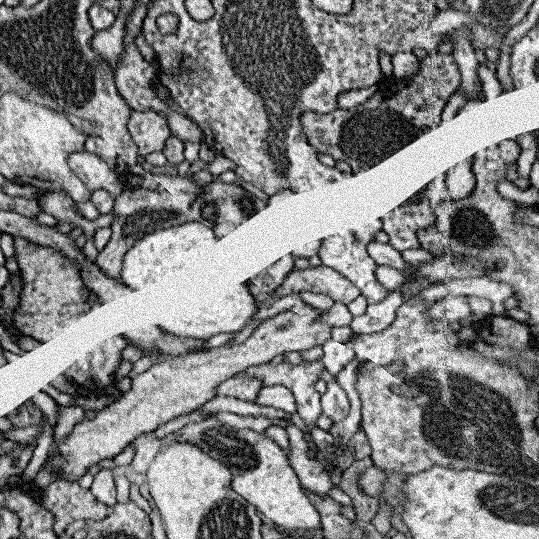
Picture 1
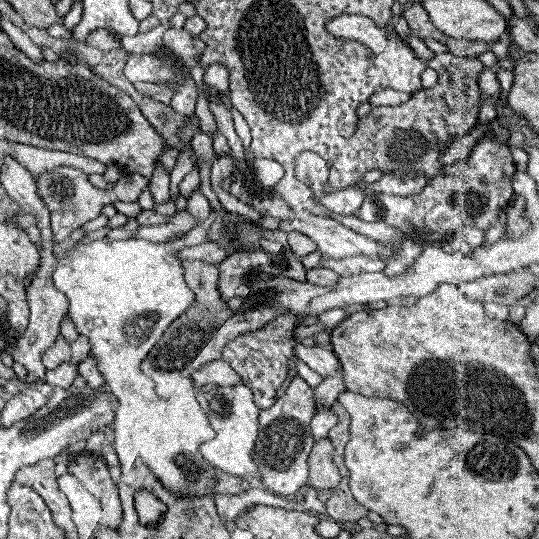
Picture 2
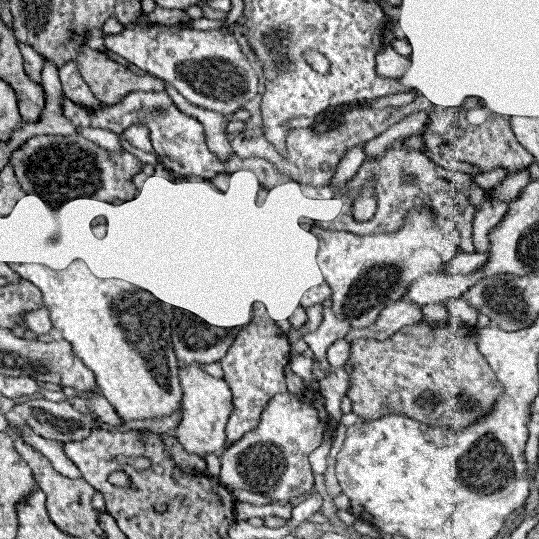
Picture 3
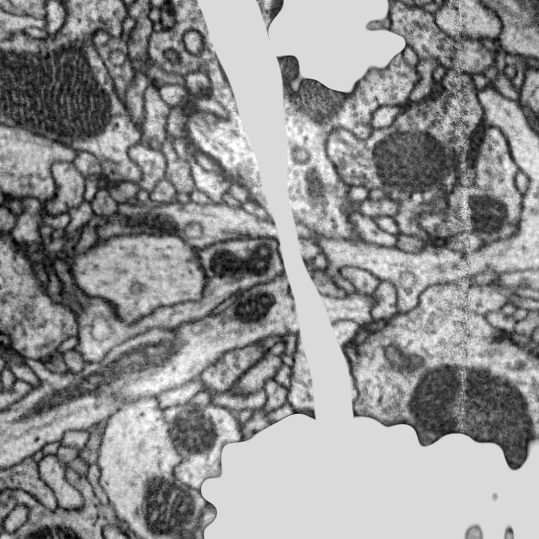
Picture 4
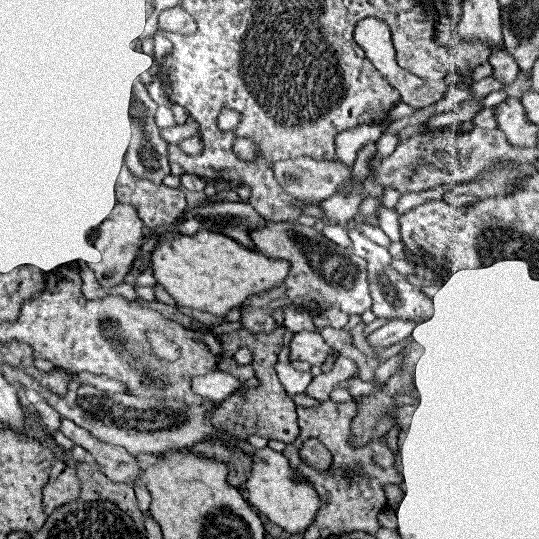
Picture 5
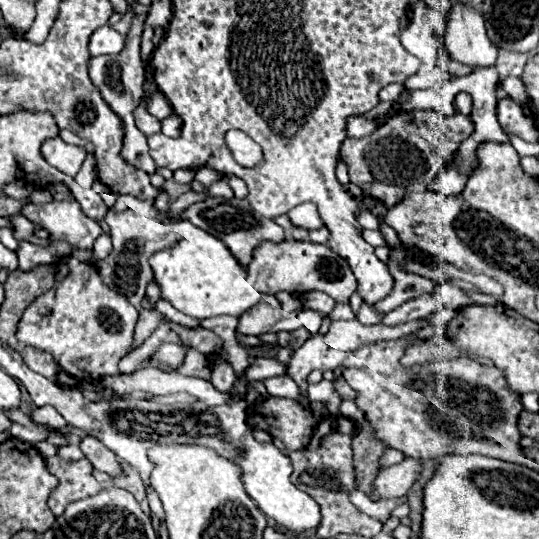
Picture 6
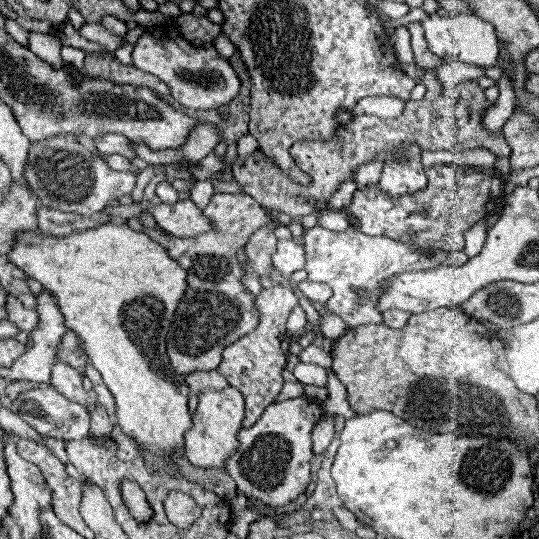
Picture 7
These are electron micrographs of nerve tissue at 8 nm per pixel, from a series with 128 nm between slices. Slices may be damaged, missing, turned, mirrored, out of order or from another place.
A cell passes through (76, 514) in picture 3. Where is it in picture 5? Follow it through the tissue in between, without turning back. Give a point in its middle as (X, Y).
(67, 488)

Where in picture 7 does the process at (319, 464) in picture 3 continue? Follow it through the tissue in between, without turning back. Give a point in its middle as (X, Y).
(324, 432)

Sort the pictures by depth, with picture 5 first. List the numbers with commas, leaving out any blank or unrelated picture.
5, 6, 1, 4, 2, 7, 3

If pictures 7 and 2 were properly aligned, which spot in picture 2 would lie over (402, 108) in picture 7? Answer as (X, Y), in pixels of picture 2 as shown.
(409, 96)

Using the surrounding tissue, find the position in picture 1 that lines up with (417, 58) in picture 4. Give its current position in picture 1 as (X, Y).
(386, 37)

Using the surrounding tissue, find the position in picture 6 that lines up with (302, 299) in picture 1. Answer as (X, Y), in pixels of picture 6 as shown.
(295, 288)

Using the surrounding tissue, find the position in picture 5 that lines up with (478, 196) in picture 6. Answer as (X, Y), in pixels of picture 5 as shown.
(490, 203)

